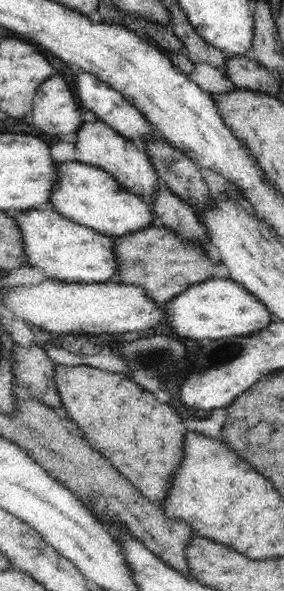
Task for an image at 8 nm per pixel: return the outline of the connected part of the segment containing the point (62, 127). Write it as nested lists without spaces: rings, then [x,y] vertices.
[[[51,75],[38,87],[33,107],[33,127],[47,135],[76,133],[84,115],[63,77]]]

